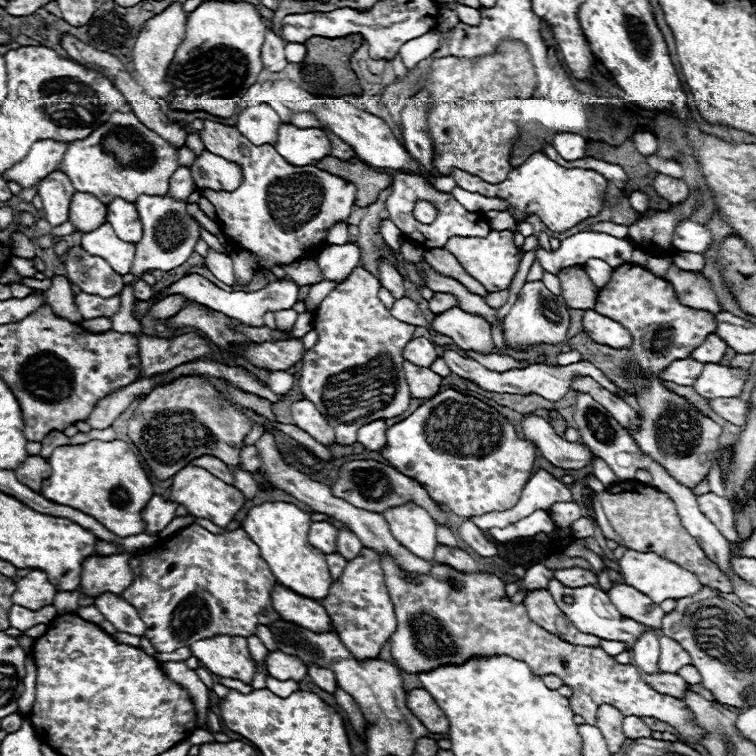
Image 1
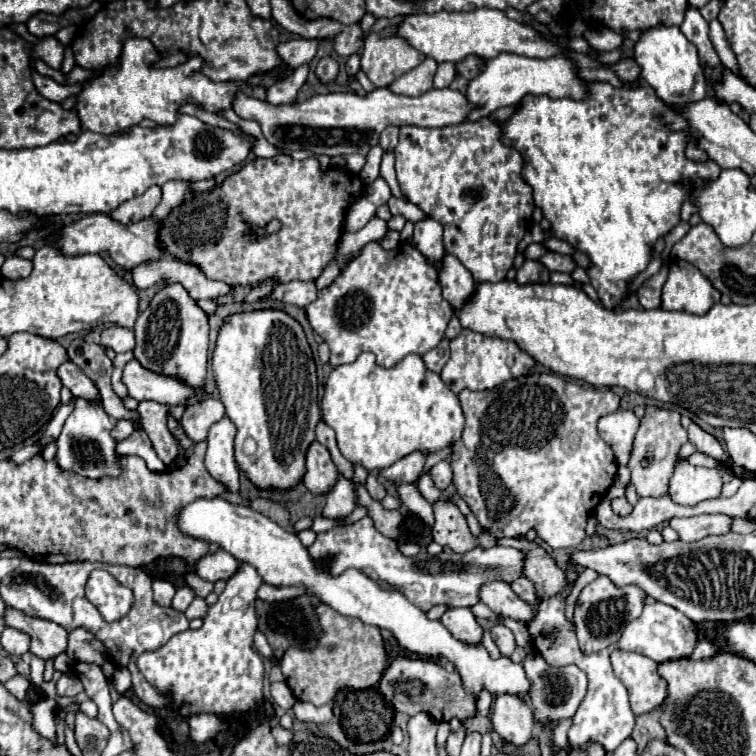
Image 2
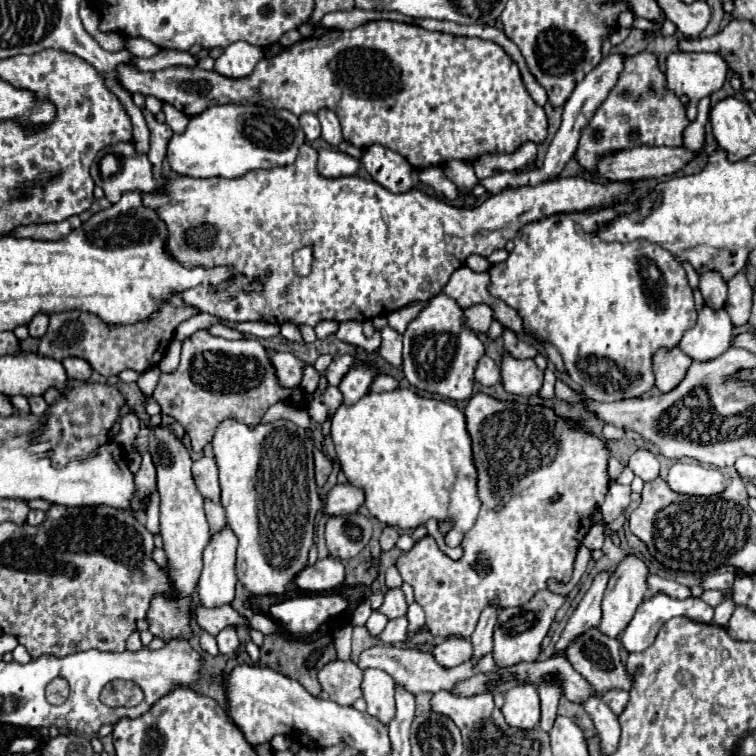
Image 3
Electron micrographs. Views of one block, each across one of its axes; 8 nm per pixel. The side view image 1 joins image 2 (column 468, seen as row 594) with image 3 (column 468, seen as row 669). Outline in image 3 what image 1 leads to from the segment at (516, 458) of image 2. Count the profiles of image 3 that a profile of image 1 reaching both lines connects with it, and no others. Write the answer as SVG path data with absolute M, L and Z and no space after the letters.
M474 394L466 408L464 408L464 416L466 416L466 428L468 428L468 434L470 434L470 440L472 440L472 454L474 454L474 464L476 464L476 472L478 472L478 496L480 496L480 502L482 502L482 508L480 508L480 514L476 518L476 524L464 534L464 540L462 540L462 558L458 560L452 560L450 556L446 556L436 540L432 536L424 536L422 540L418 540L414 544L412 550L404 552L396 566L400 570L400 576L404 582L412 584L414 588L414 598L416 602L424 608L426 612L426 626L428 630L434 634L434 636L462 636L462 638L468 638L474 628L476 628L476 622L478 622L478 616L480 612L484 610L486 604L494 604L498 608L506 608L506 606L522 606L526 604L536 592L540 590L546 590L546 580L548 578L558 578L562 582L568 582L572 578L572 570L574 570L574 560L576 560L576 552L586 536L586 532L590 530L592 526L592 518L594 518L594 512L596 508L600 508L600 504L604 502L606 494L608 494L608 488L610 488L610 476L608 476L608 460L610 460L610 448L606 446L604 440L600 440L596 434L588 432L584 428L584 422L582 420L570 420L570 418L562 418L554 412L554 408L548 408L544 404L522 404L522 402L514 402L514 400L498 400L498 398L492 398L488 394Z

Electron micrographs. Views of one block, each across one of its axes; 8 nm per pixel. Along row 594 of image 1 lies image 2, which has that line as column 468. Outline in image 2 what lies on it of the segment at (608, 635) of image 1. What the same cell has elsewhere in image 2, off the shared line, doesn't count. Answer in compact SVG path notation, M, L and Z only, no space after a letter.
M364 516L362 520L350 524L350 526L338 526L330 532L318 534L316 542L308 548L310 556L314 560L324 562L328 566L328 572L332 576L340 576L340 572L346 572L348 568L360 570L368 577L376 581L380 586L398 590L404 594L416 608L430 610L432 606L444 604L448 610L452 608L472 608L480 602L480 588L488 582L500 580L506 584L512 584L516 576L524 574L524 552L516 548L502 548L494 546L490 550L474 548L466 554L438 554L430 556L422 552L416 558L406 558L394 540L382 536L374 524L372 518Z

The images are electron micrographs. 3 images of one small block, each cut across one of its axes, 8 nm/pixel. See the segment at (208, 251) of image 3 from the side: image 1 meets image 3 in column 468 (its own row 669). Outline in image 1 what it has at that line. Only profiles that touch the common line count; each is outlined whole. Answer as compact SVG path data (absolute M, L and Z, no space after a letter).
M212 636L198 640L190 646L192 656L200 660L200 664L222 678L242 680L246 684L252 682L256 664L248 654L246 638L242 636Z

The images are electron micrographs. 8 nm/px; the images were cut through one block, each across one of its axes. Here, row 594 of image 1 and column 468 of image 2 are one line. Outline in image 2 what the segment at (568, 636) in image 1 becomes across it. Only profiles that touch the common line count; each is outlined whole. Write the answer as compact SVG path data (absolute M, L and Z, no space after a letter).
M438 500L434 504L434 516L436 524L432 528L432 538L440 546L448 546L456 554L470 552L472 548L492 548L498 546L498 540L490 536L488 532L474 536L468 528L462 512L446 500Z

